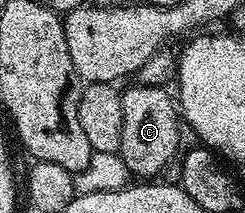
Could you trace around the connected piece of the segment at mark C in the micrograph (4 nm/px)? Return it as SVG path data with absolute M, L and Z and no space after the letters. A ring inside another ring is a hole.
M140 83L136 87L124 87L122 91L122 145L119 149L133 176L148 181L160 177L172 158L177 158L181 150L179 129L182 116L175 98L167 95L164 87L152 87ZM177 151L177 155L176 155ZM140 175L140 176L138 176Z

